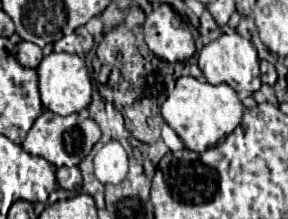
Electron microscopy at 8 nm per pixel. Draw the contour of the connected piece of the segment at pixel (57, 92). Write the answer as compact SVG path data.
M51 52L49 56L43 58L41 66L37 68L39 74L39 92L41 92L41 102L47 110L59 114L59 116L69 116L77 114L83 108L89 106L91 94L93 94L93 84L89 70L85 62L77 54L67 54L67 52Z

